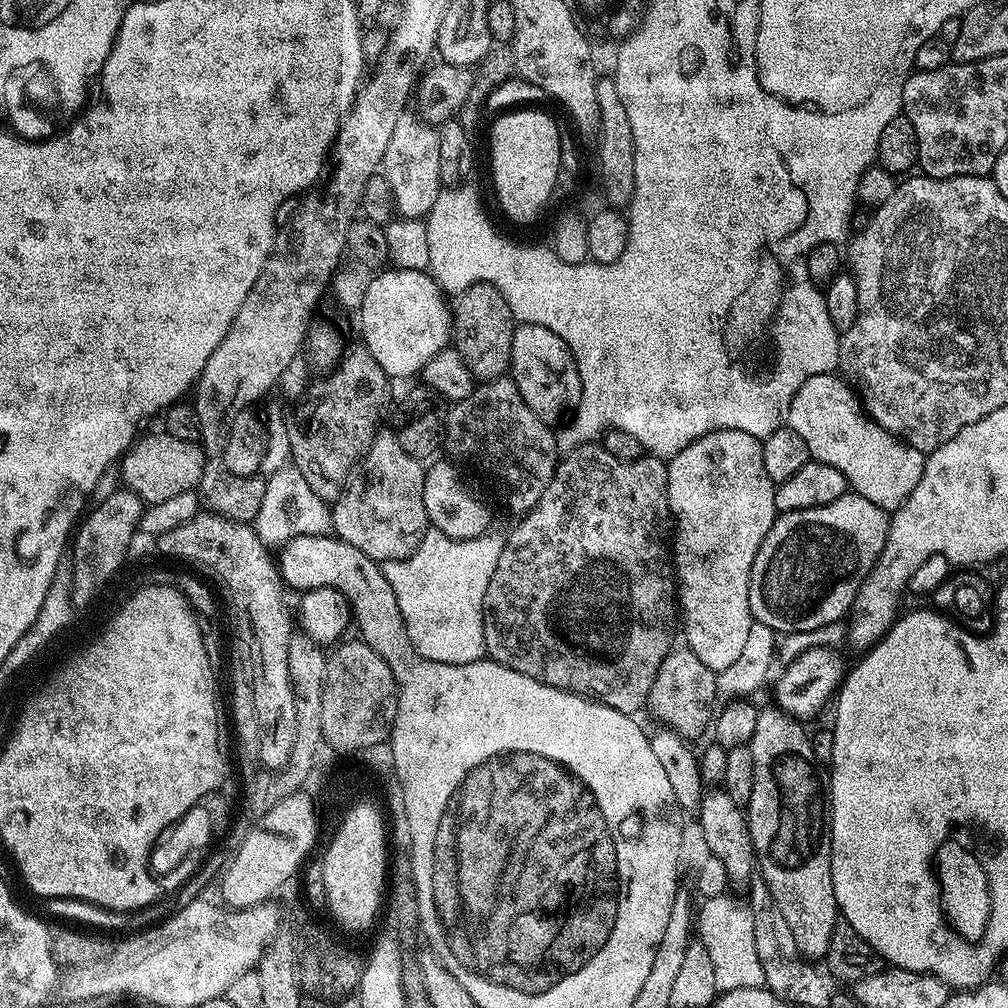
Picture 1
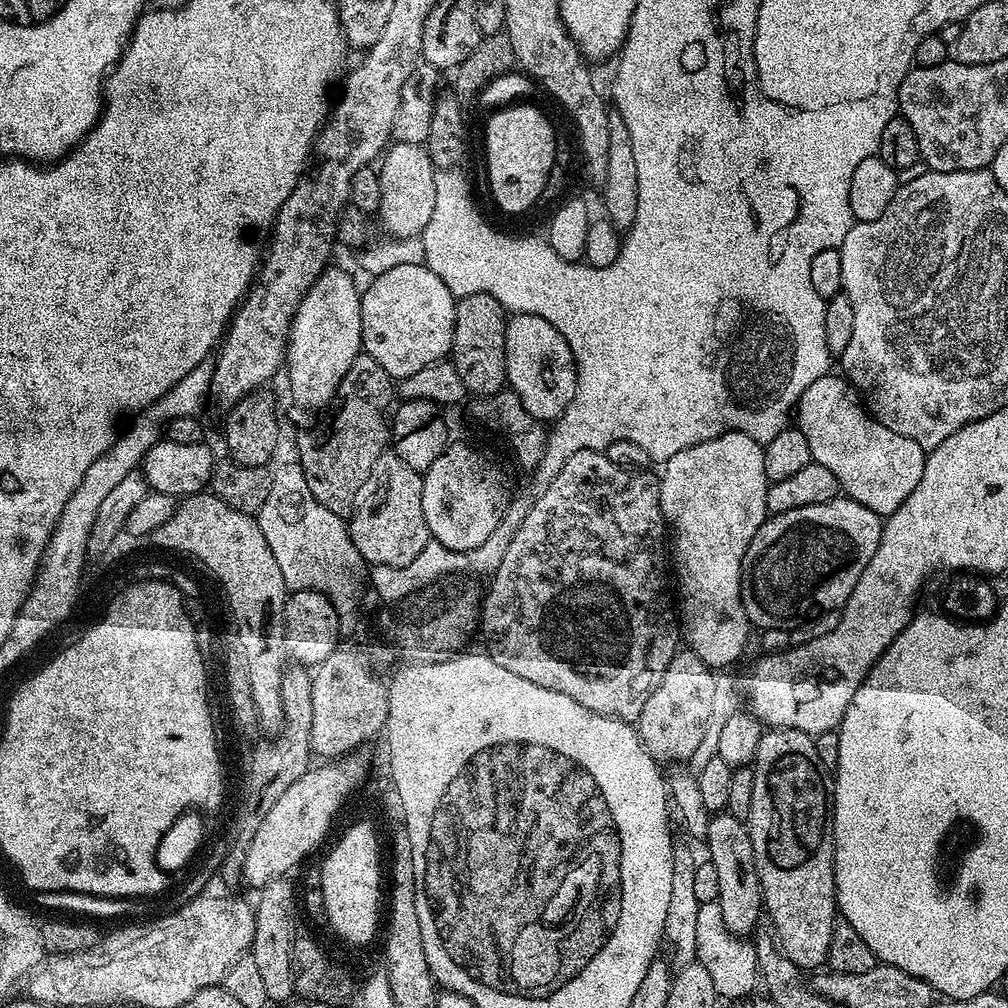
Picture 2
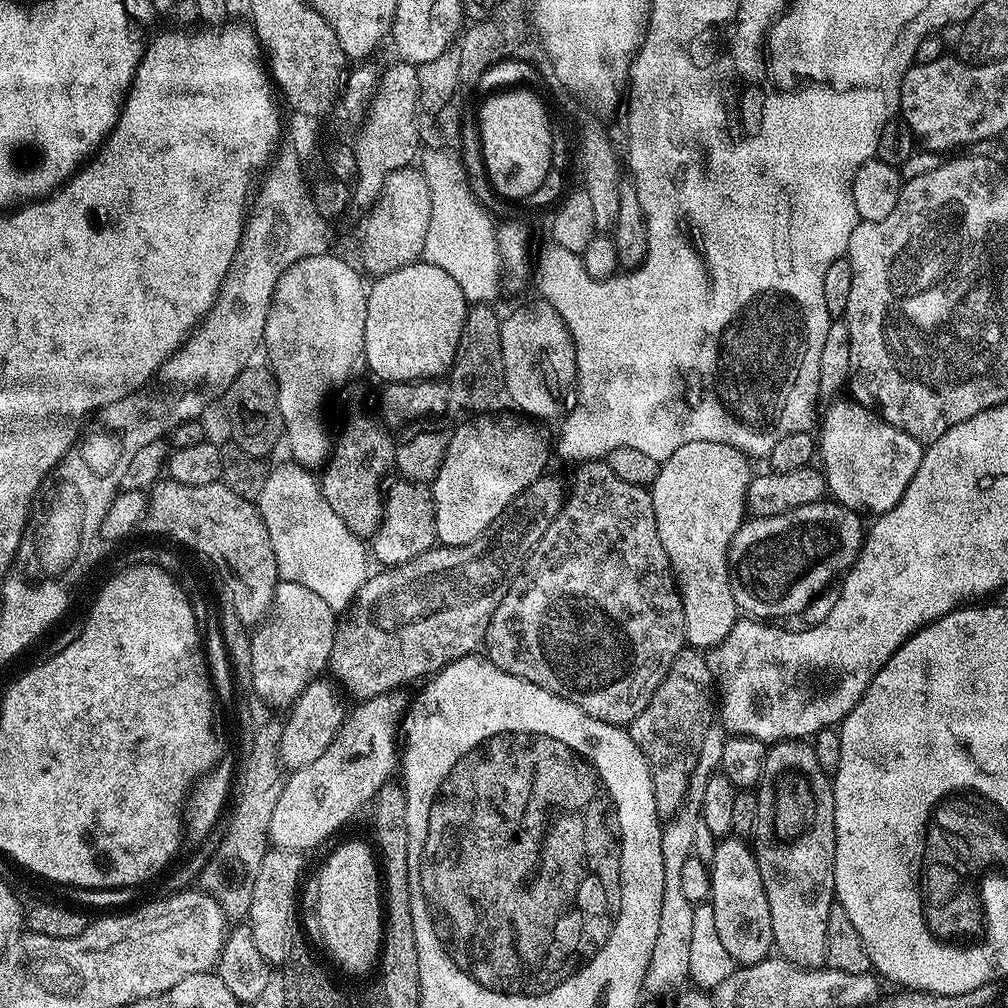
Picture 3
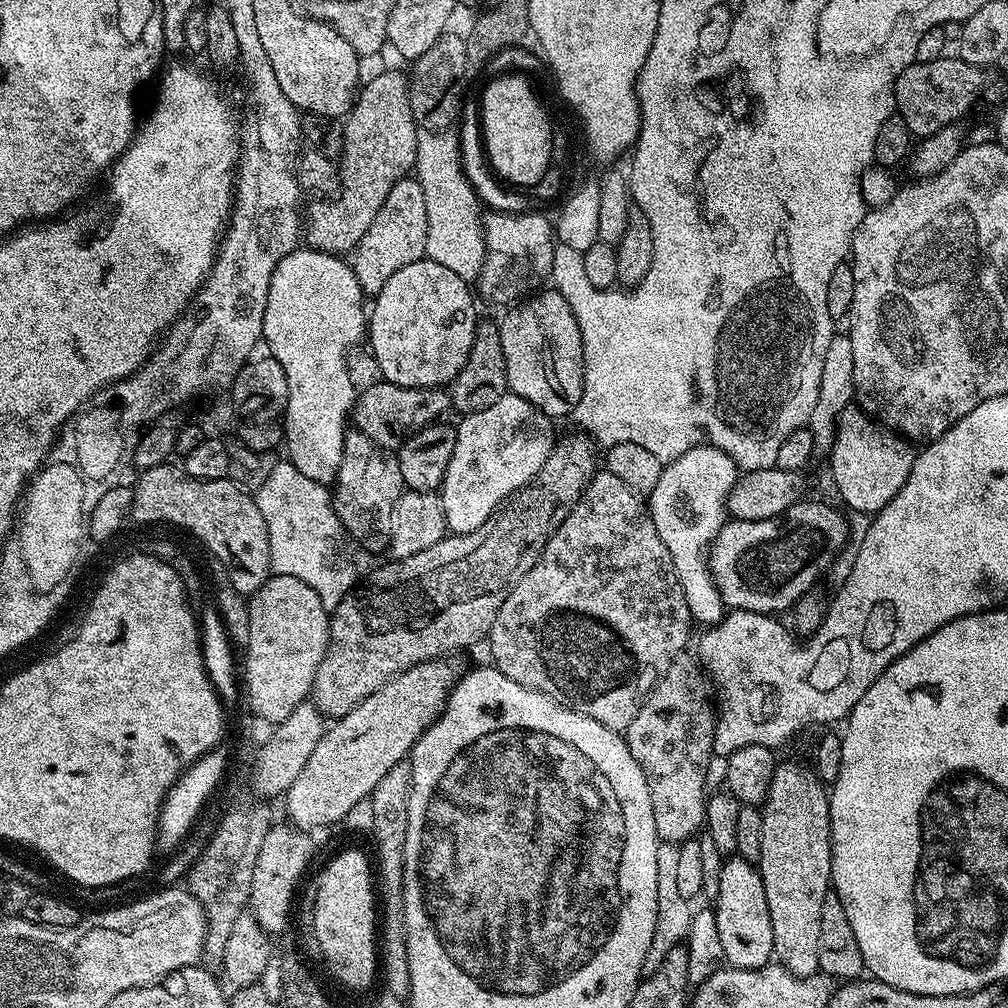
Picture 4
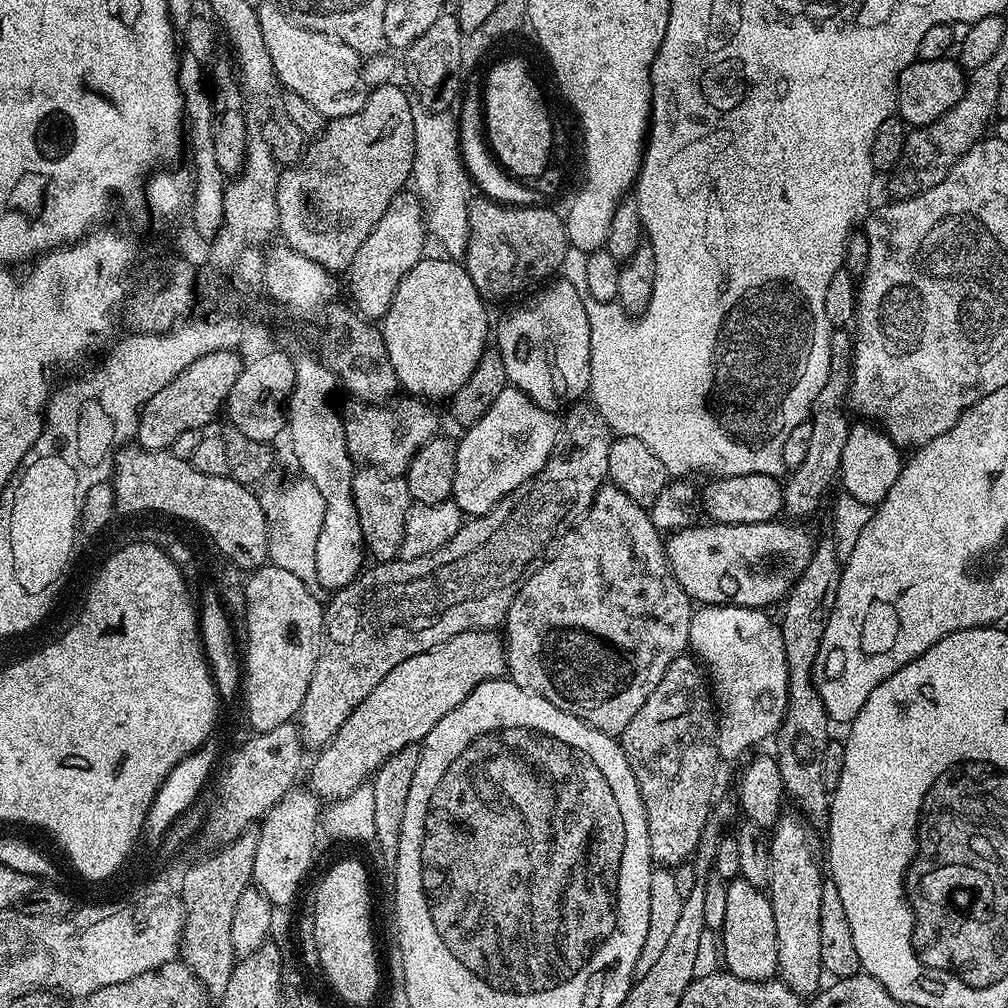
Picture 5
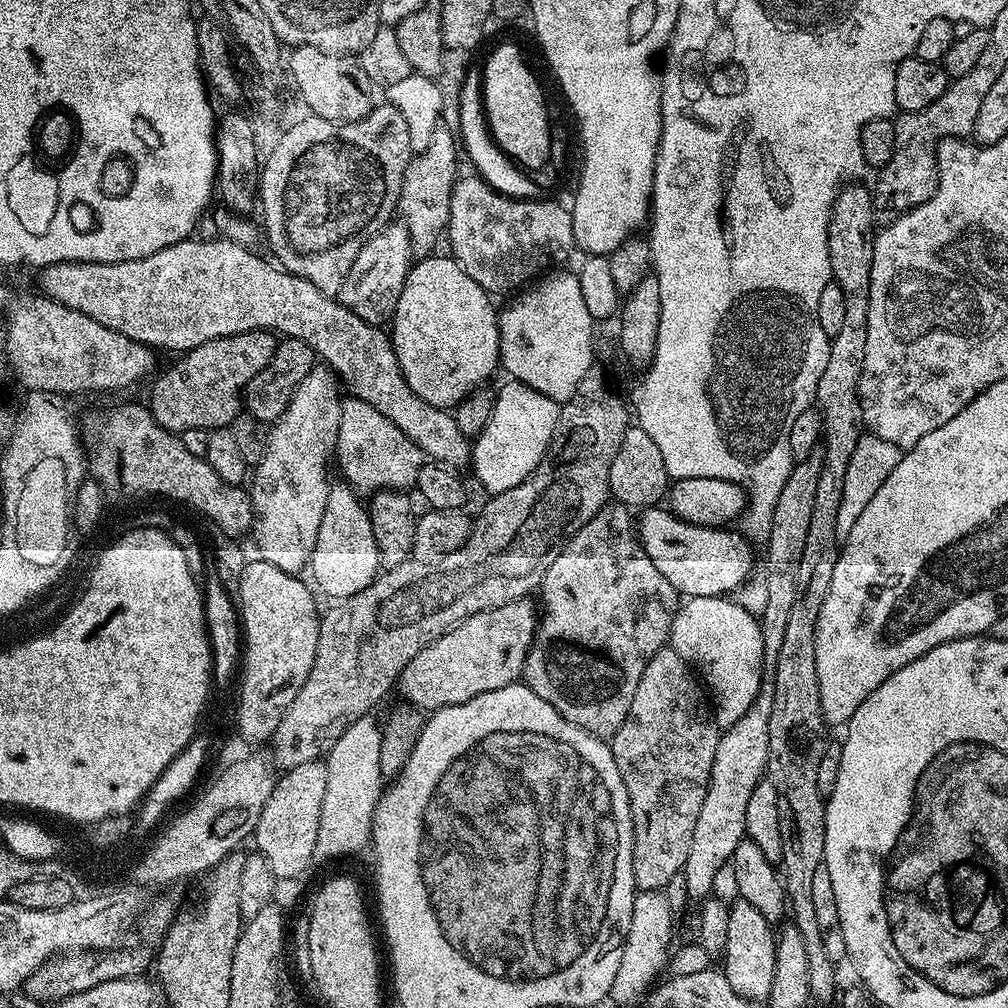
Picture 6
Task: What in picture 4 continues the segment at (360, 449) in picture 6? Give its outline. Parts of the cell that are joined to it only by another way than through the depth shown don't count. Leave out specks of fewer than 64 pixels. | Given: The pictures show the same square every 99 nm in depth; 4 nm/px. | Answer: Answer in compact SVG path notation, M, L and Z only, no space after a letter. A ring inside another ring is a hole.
M381 382L363 389L357 395L354 407L350 412L350 420L355 431L366 434L379 448L385 450L399 449L400 445L412 435L419 432L427 424L439 421L444 411L449 411L450 396L443 387L407 388Z

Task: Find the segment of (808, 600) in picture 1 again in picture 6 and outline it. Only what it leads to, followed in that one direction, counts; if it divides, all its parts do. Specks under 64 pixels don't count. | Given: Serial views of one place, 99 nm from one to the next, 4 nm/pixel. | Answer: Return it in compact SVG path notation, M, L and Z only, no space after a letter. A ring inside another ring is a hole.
M664 510L660 516L660 556L658 552L658 570L674 586L681 597L693 596L728 596L749 583L752 572L753 545L739 531L728 532L727 527L707 528L694 526L690 522L680 520L670 510Z

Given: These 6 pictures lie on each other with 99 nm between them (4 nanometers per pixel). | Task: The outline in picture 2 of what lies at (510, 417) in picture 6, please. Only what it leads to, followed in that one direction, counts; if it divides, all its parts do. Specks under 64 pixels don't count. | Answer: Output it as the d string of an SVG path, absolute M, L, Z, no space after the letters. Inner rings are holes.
M462 442L449 443L423 477L422 512L429 535L450 552L469 552L486 542L512 498L505 472Z

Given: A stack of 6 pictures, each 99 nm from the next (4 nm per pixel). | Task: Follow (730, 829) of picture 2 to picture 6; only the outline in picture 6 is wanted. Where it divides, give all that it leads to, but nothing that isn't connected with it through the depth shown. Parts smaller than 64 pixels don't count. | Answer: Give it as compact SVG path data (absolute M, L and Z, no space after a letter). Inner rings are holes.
M737 900L729 907L728 913L730 914L730 927L726 933L726 946L722 953L722 961L724 960L722 971L726 982L730 982L730 986L734 986L738 994L742 994L742 998L757 1002L767 1001L770 986L774 982L774 958L776 957L776 936L773 925L768 924L766 918L762 918L762 914L758 914L758 910L754 910L754 906L750 906L750 902L745 900Z

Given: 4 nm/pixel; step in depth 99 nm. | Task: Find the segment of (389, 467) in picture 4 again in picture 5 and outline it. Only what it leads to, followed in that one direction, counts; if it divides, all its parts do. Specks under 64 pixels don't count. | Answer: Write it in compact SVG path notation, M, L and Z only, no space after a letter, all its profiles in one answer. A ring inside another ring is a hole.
M360 466L352 473L352 497L358 510L358 526L362 526L367 555L376 562L397 559L404 537L406 514L414 503L407 479L403 475L390 476L371 466Z

